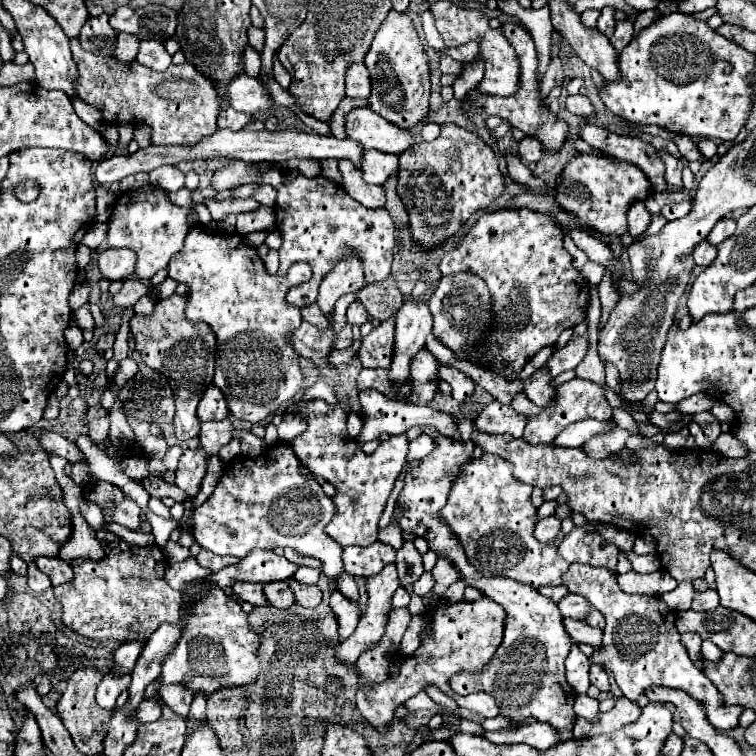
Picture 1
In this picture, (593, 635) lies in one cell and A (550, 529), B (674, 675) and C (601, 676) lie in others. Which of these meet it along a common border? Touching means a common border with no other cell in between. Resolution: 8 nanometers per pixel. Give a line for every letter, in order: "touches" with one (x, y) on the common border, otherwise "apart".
A: apart
B: touches (601, 639)
C: apart

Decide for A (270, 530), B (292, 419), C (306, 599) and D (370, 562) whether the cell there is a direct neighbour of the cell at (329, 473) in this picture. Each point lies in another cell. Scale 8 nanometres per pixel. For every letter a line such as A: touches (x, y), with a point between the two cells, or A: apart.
A: touches (328, 524)
B: touches (305, 420)
C: apart
D: touches (361, 545)

